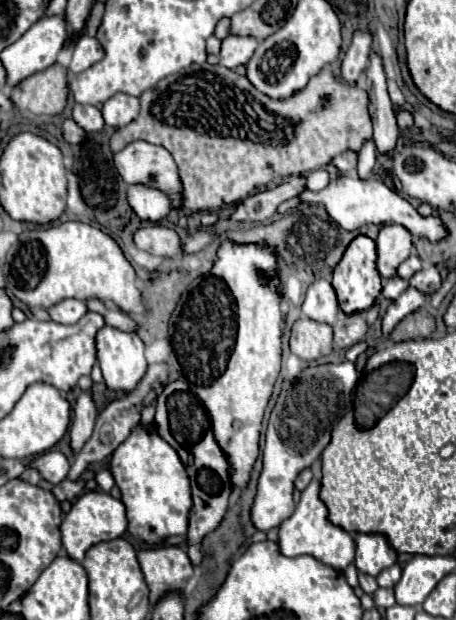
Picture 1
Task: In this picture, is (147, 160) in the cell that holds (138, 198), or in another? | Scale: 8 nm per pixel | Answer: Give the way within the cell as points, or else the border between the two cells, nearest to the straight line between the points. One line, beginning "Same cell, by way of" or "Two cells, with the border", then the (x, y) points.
Two cells, with the border (128, 185), (141, 183), (159, 189), (161, 190), (161, 192), (165, 192), (165, 194), (168, 194), (172, 206)

